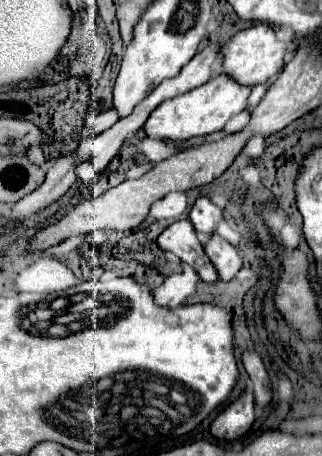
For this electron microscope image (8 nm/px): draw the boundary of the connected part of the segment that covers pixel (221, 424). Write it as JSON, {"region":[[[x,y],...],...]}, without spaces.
{"region":[[[244,392],[238,400],[226,406],[210,426],[210,432],[216,440],[238,440],[242,438],[254,422],[254,396]]]}

